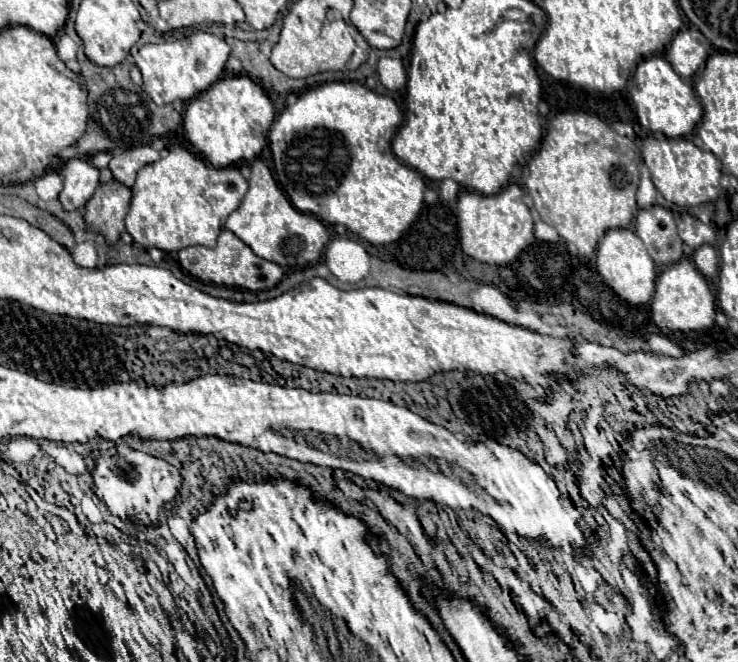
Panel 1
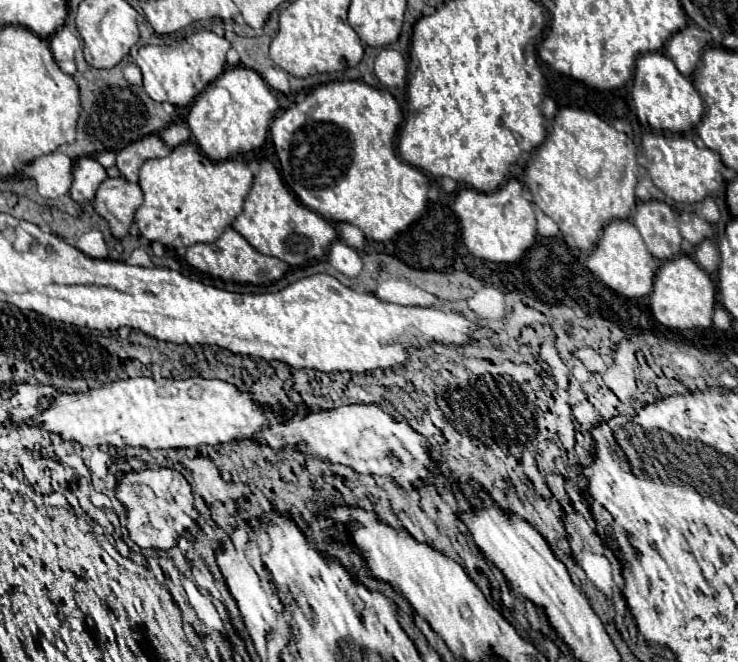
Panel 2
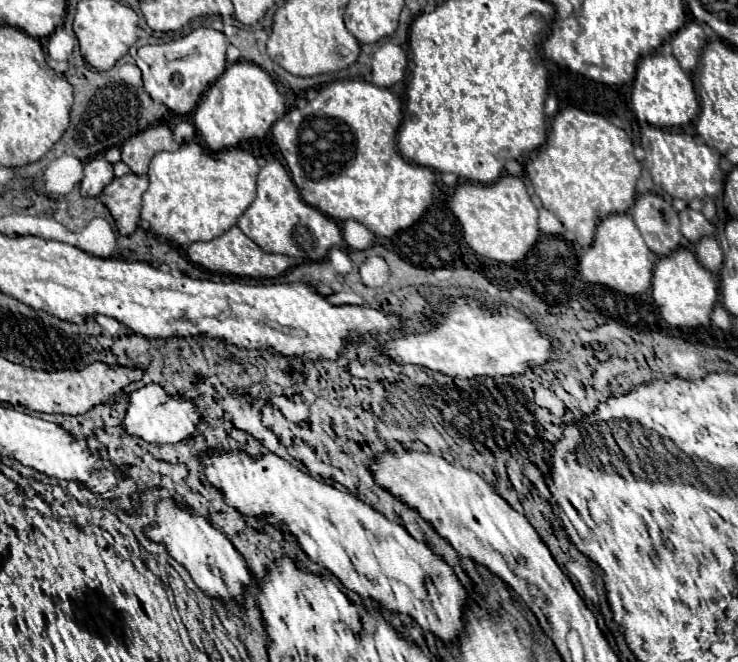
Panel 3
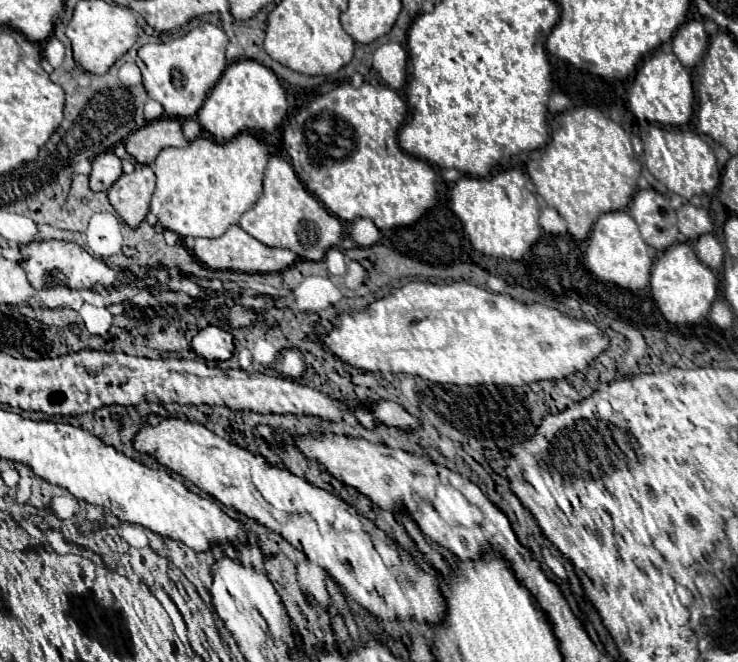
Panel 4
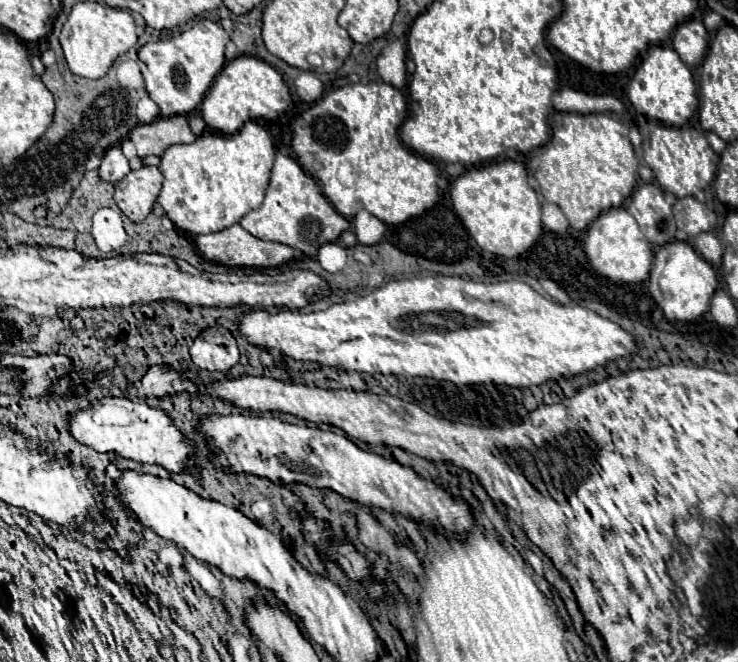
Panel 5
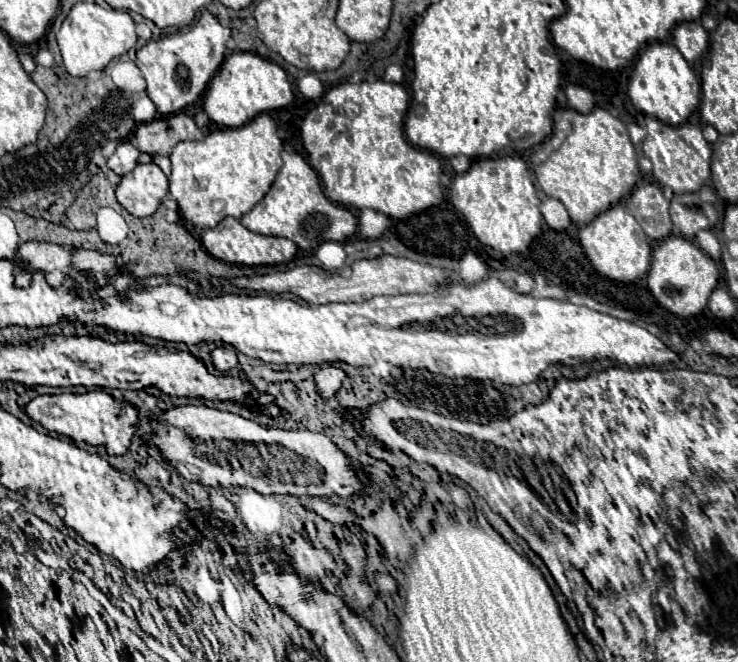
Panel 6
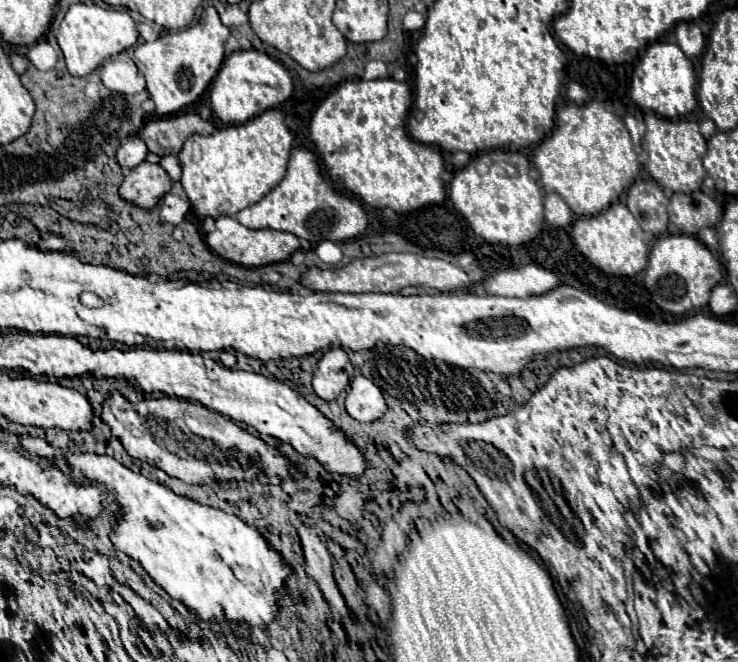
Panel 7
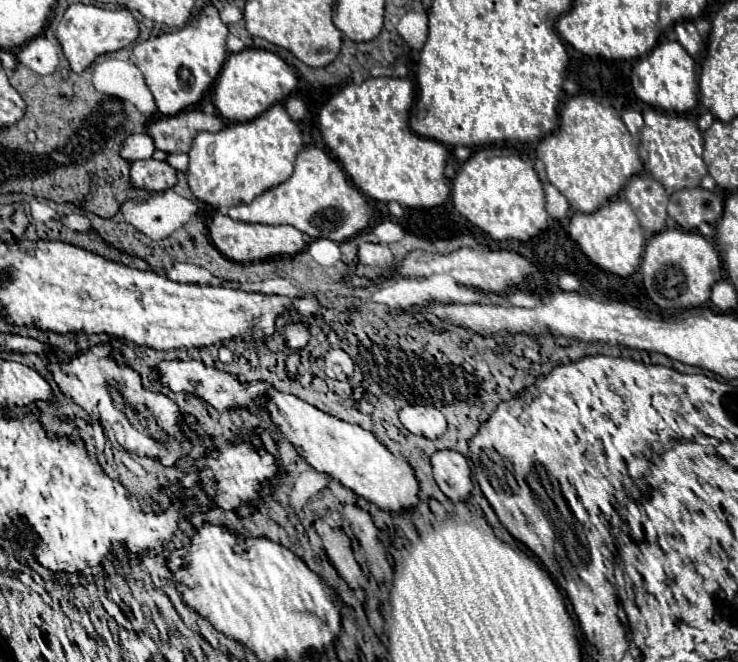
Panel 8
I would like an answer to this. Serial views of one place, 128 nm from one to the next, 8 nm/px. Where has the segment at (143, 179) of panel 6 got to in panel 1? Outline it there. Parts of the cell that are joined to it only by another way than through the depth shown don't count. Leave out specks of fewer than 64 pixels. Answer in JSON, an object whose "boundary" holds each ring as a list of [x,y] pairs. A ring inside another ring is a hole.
{"boundary":[[[118,180],[100,184],[86,204],[86,224],[92,230],[104,234],[108,244],[112,244],[112,240],[118,242],[120,234],[124,232],[124,218],[130,208],[130,200],[132,190]]]}

